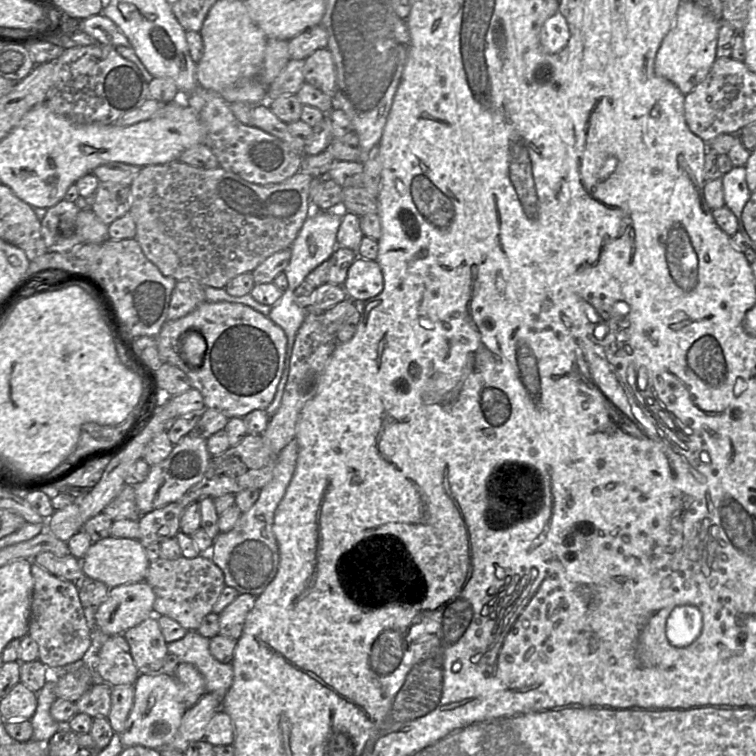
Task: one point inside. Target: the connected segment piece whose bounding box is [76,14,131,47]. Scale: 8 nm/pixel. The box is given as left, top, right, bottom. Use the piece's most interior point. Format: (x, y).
(99, 26)

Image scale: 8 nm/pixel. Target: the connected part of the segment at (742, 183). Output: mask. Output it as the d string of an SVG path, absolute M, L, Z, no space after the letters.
M734 166L722 176L724 206L728 207L737 217L742 220L742 211L751 195L746 184L745 166Z

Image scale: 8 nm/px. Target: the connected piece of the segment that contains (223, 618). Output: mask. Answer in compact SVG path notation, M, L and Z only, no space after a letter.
M239 594L219 614L219 635L238 640L243 632L248 613L254 607L256 597L251 594Z

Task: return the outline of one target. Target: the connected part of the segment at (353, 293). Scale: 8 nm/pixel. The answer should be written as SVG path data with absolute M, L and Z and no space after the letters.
M357 257L348 270L343 287L355 303L362 303L379 295L384 286L382 270L376 260Z

